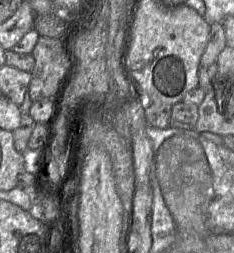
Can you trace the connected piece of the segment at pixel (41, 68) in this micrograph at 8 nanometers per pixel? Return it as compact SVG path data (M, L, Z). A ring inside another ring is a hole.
M39 36L31 55L35 60L28 88L31 100L52 99L68 66L61 42L58 38Z

